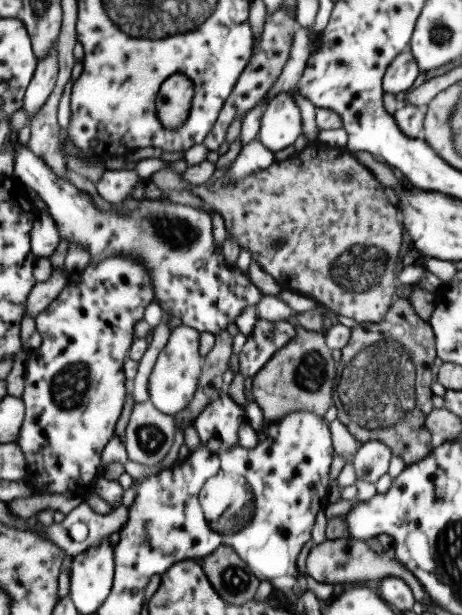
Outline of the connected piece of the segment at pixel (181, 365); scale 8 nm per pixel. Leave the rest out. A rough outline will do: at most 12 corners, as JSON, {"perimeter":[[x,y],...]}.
{"perimeter":[[172,328],[148,380],[149,400],[176,415],[202,373],[200,332]]}

